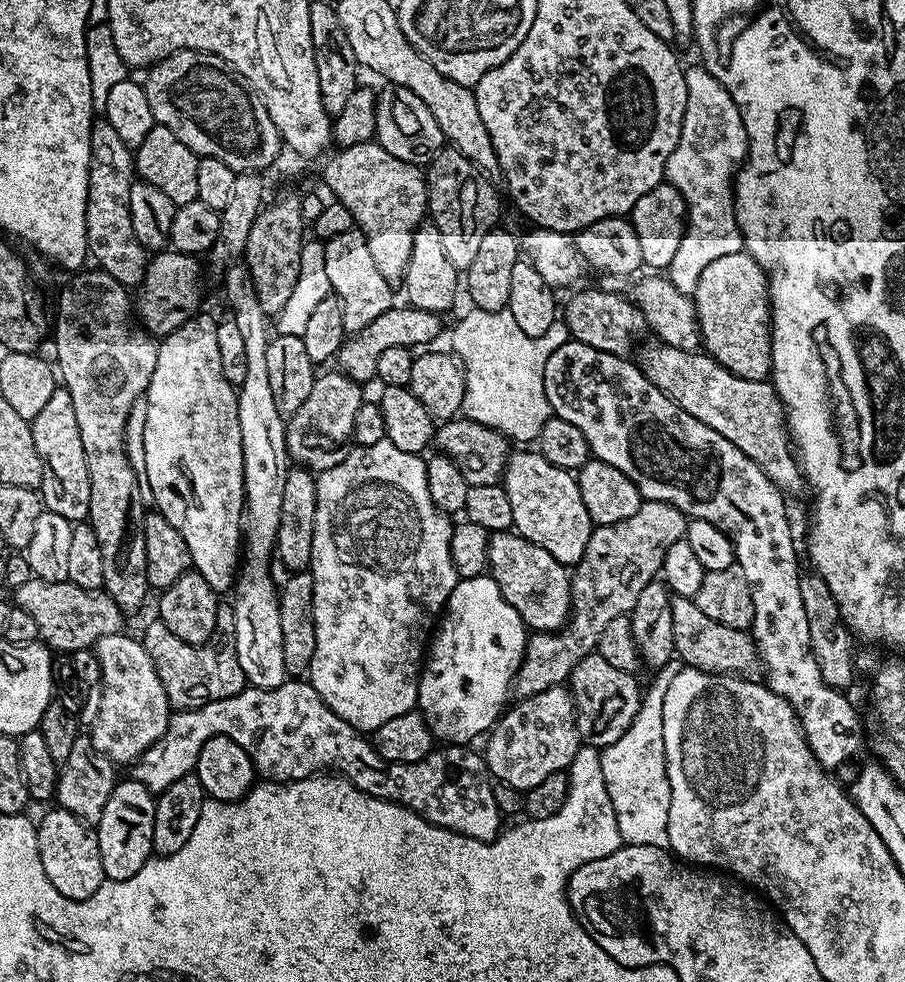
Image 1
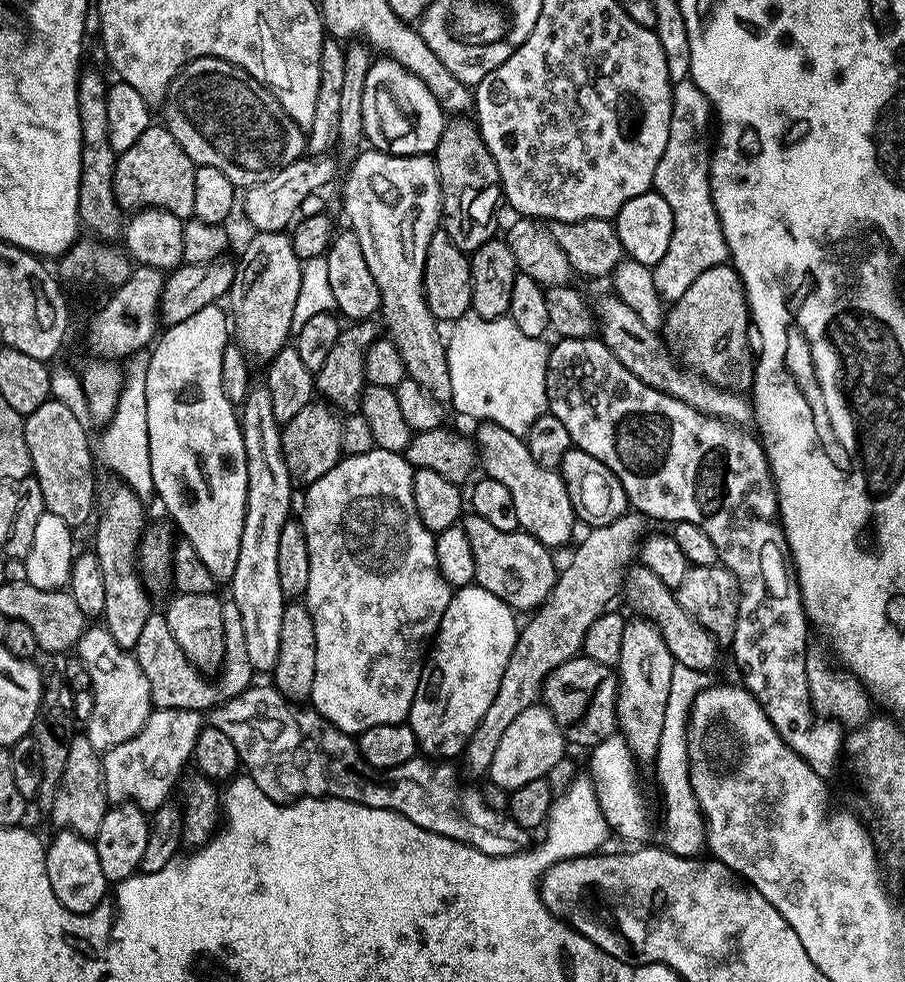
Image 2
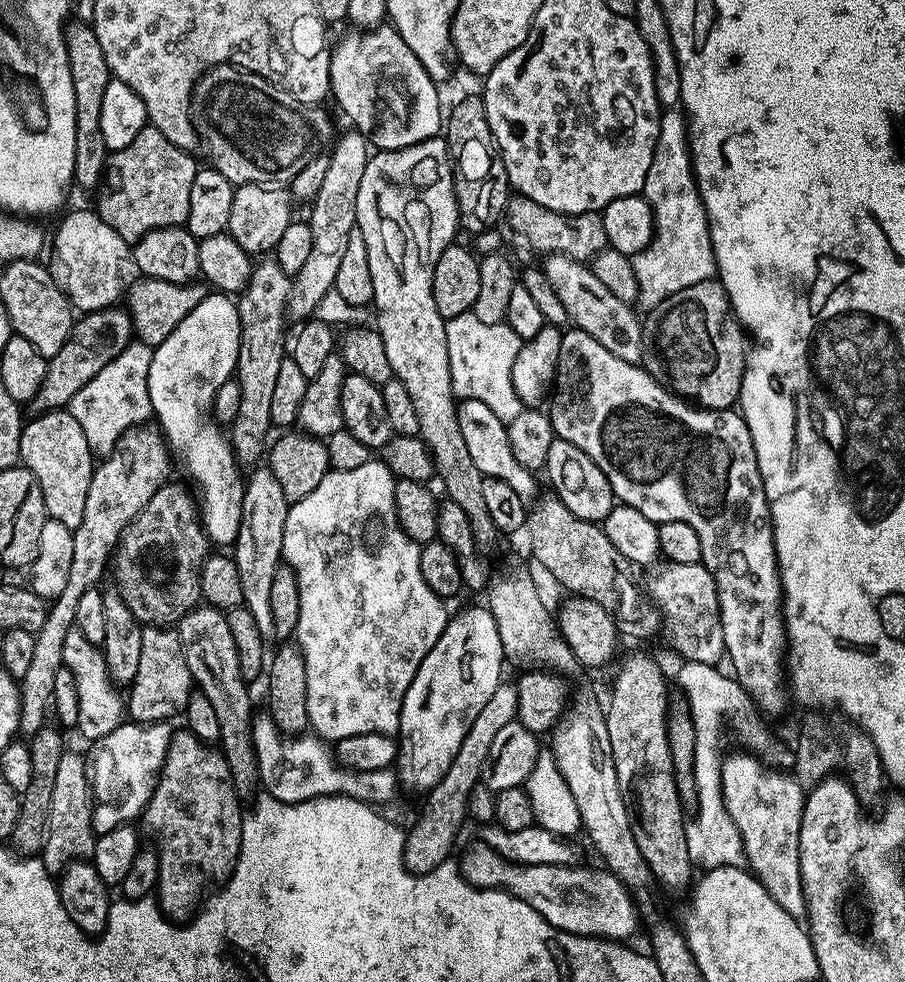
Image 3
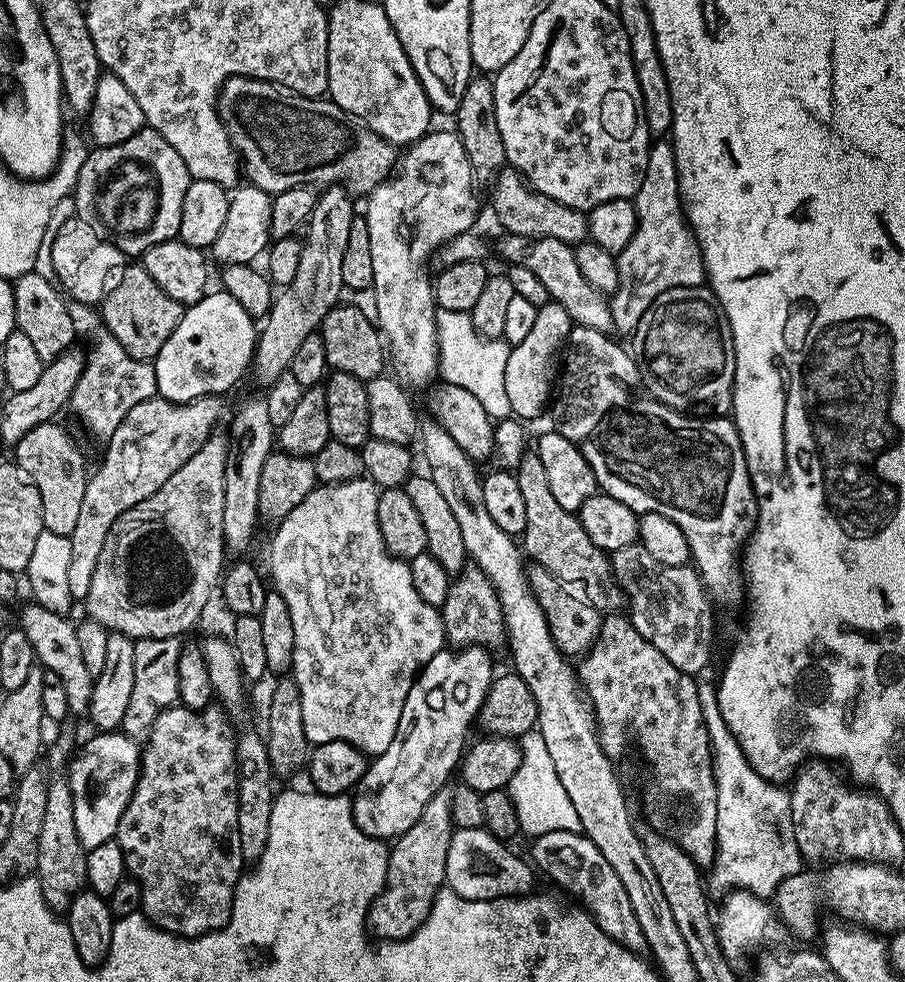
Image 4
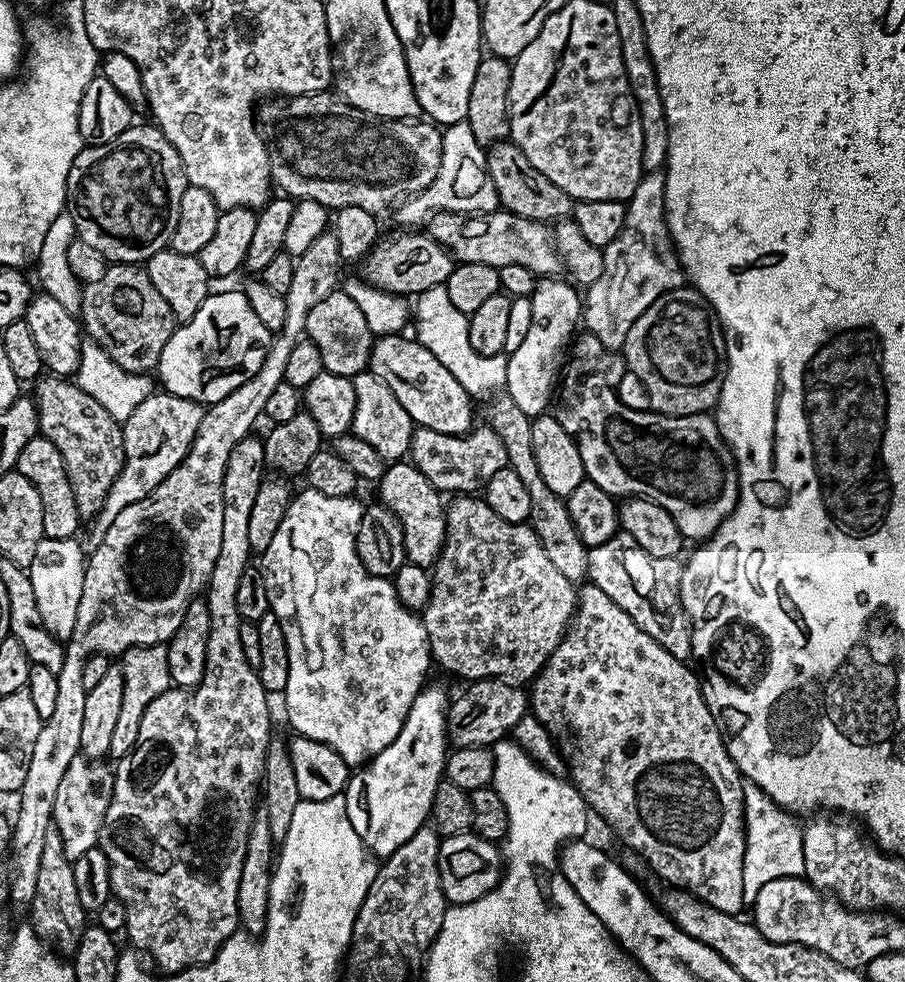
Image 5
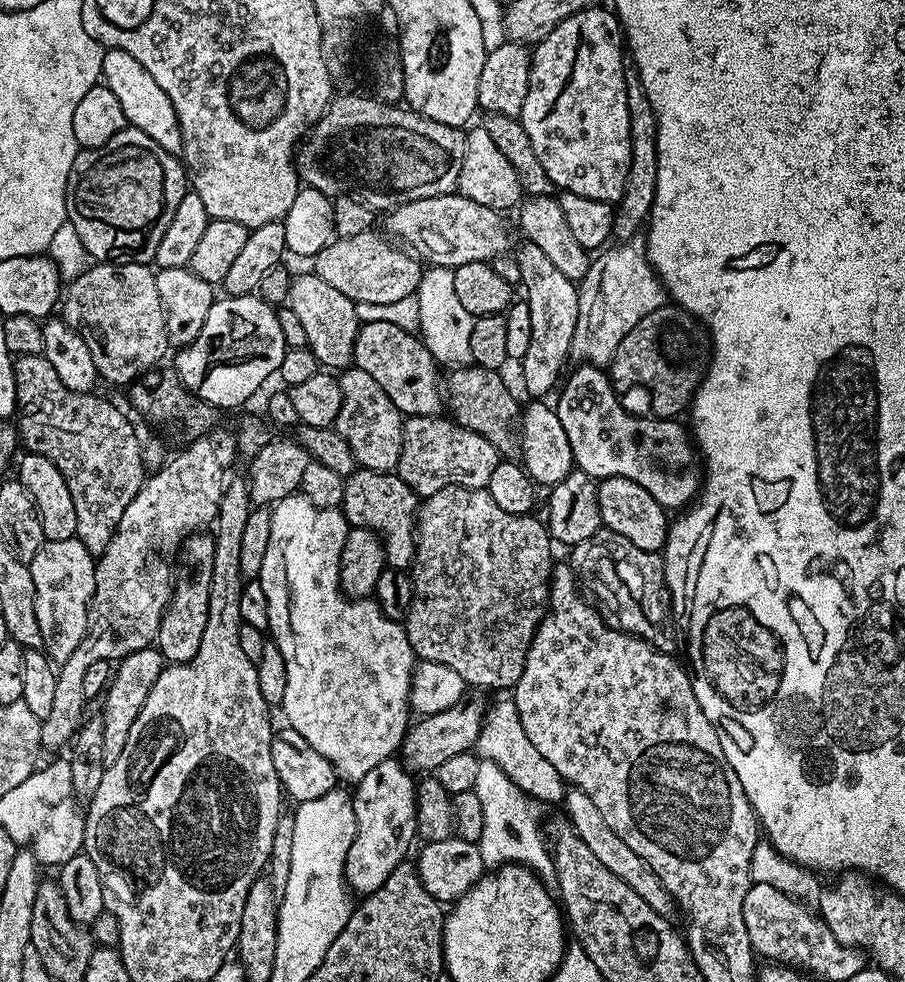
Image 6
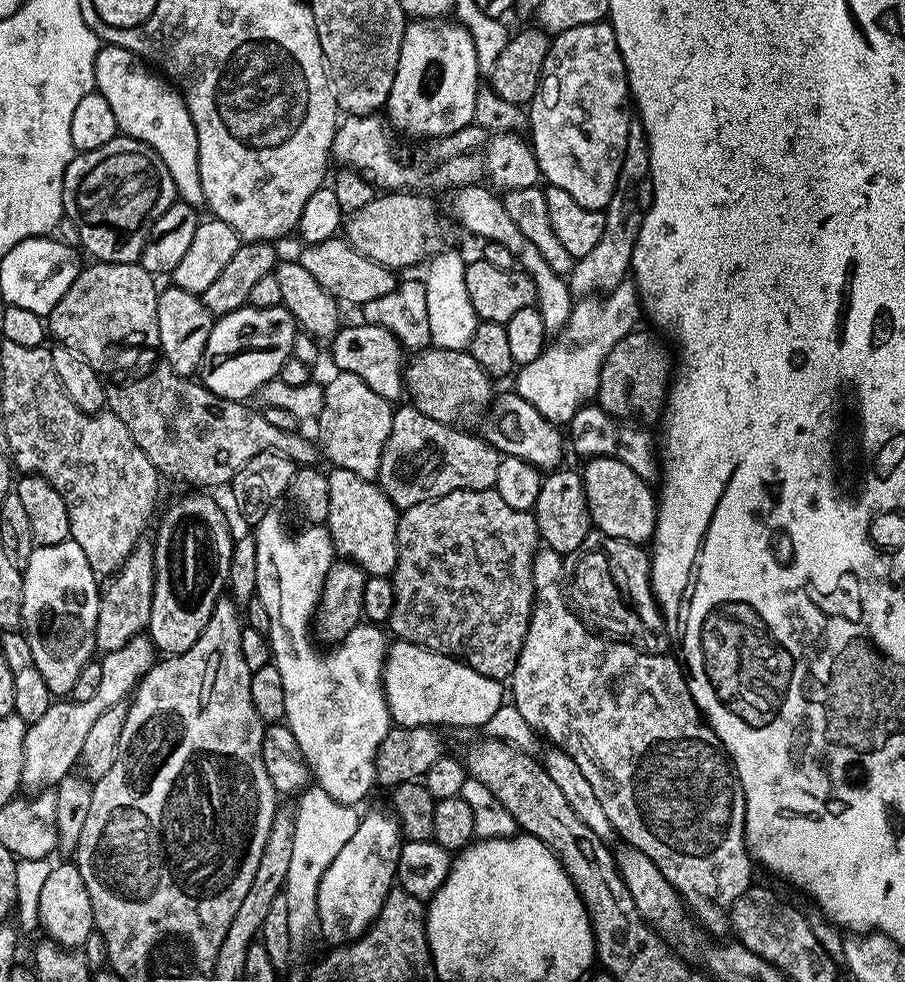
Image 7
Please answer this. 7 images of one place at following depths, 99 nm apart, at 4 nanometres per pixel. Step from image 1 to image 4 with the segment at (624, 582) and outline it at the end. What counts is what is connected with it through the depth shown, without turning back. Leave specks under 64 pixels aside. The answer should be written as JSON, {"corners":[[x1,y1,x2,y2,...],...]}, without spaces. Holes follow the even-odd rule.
{"corners":[[445,786,426,802,426,810,400,836,396,837,388,854,388,873,384,889,368,907,368,930,384,942,402,942,422,926,430,914,436,896,445,887,446,854,450,851,452,822,452,788]]}

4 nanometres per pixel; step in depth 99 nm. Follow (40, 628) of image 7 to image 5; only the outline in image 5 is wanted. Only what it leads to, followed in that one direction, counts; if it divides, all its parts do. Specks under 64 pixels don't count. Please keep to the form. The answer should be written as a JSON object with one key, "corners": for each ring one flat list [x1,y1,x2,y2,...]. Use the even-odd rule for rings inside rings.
{"corners":[[47,538,38,546,38,554,34,554,34,562,26,570,30,582,34,586,34,602,38,602,38,614,42,614,42,622,46,630,61,642,71,640,74,634,74,622,78,618,78,602,82,602,82,578,86,563,86,552,80,549,79,539,49,540]]}

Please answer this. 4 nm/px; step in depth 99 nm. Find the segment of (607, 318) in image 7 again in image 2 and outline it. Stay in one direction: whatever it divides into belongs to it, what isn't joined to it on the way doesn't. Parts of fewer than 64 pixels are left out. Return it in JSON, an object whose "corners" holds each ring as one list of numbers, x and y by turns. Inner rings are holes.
{"corners":[[689,78,672,85,670,138,666,138,666,150,662,150,662,158,658,158,652,179,652,188,662,194,666,202,670,202,670,210,674,214,670,246,666,246,662,262,658,262,652,269,654,286,665,302,682,298,698,274,729,259,726,238,722,234,708,185,714,147,714,132,708,129,708,123,713,123,713,120,712,104,706,94,698,90,696,83]]}

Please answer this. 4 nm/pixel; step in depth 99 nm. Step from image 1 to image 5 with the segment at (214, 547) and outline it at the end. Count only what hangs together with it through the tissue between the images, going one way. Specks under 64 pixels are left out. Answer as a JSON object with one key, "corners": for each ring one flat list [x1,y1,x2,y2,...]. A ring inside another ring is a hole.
{"corners":[[213,291,192,318,176,327,166,346,162,346,158,373,164,383,163,391,178,398,198,400,205,406,216,404,258,374,269,343,270,329,254,314,243,291]]}

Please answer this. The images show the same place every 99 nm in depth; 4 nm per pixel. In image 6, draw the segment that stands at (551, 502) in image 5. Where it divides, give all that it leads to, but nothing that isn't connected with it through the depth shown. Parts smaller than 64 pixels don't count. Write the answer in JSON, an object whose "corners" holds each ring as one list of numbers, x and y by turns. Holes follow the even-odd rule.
{"corners":[[456,366,451,369,452,372,446,376,446,383,443,385,442,392,446,397,446,408,450,413,451,419,462,425,466,430,482,434,494,446,497,452,505,460,513,462,521,459,520,454,520,434,518,431,518,421,522,415,521,405,516,405,516,396,508,389,506,381,500,377,499,371,490,368,478,368,475,366]]}

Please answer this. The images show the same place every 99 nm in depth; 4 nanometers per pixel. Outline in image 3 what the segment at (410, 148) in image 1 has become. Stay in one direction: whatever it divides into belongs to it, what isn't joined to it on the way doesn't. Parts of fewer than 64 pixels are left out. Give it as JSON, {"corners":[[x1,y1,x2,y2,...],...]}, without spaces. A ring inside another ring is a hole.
{"corners":[[381,26,356,35,360,36,344,36,337,44,335,41,330,52,330,96,352,119,351,127,380,150,433,139,442,128,437,81,426,74,414,50,402,42,395,28]]}

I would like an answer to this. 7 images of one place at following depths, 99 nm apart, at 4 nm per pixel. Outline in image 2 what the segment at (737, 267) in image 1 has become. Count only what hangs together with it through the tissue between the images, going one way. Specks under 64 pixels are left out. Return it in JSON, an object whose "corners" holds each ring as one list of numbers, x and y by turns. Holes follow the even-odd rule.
{"corners":[[725,262,714,266,710,270,706,270,702,274,698,274,698,278,694,278,694,282,690,282,690,290,686,290,686,294,682,294,682,298,671,301,670,307,667,311,672,315,672,322,682,322,682,316,686,320,686,314,690,314,690,322,692,322,692,312,698,312,700,310,700,342,684,342,684,350,686,350,686,362,694,362,694,366,704,366,704,372,708,374,708,381,714,386,719,388,725,388,727,392,739,392,743,393,745,390,751,389,752,387,752,373,754,371,754,348,748,345,748,332,750,336,750,313,748,310,748,299,744,293,744,284,740,280,740,276,736,273,736,269,732,267,731,263]]}

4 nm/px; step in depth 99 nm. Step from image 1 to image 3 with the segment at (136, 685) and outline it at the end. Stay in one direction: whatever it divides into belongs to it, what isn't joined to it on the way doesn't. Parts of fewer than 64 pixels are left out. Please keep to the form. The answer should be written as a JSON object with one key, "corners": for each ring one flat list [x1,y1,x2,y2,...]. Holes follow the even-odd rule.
{"corners":[[75,626,69,628,64,639,62,665,70,670,70,674,74,674,74,686,78,686,78,722,75,731,81,732,86,738,85,741,102,738,110,734,110,730,125,723,126,700,106,670,103,651]]}

